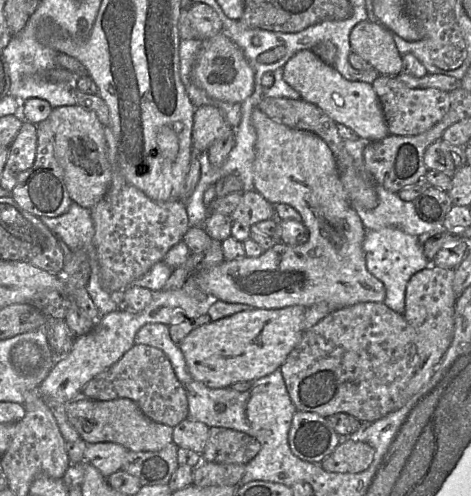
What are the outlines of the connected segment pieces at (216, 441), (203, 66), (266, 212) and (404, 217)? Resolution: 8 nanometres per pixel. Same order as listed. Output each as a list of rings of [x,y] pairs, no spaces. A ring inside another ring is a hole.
[[[210,427],[208,441],[201,455],[203,462],[246,465],[260,450],[260,442],[246,433]]]
[[[221,31],[203,41],[191,72],[191,80],[212,99],[241,105],[254,92],[255,70],[245,58],[241,48]]]
[[[257,191],[242,193],[242,200],[236,209],[229,215],[232,222],[239,221],[255,225],[274,218],[274,207]]]
[[[376,185],[375,189],[378,205],[374,209],[365,209],[351,203],[365,230],[393,227],[407,234],[419,236],[439,228],[440,224],[422,220],[412,201],[404,201],[397,193],[388,191],[380,185]]]

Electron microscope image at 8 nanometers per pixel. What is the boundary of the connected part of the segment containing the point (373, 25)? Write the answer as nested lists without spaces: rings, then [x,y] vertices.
[[[362,21],[350,32],[352,52],[369,63],[380,75],[398,76],[402,71],[401,54],[393,34],[377,22]]]

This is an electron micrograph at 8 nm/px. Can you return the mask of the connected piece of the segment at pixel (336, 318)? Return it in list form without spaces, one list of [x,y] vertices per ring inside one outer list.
[[[364,302],[334,310],[304,331],[280,371],[297,411],[316,413],[324,418],[344,413],[362,424],[370,424],[407,402],[402,390],[416,371],[416,366],[415,332],[404,315],[393,311],[383,302]]]

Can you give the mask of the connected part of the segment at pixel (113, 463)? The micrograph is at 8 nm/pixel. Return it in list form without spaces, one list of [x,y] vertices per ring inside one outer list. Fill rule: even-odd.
[[[113,442],[88,444],[84,460],[92,464],[106,478],[122,469],[129,451]]]

